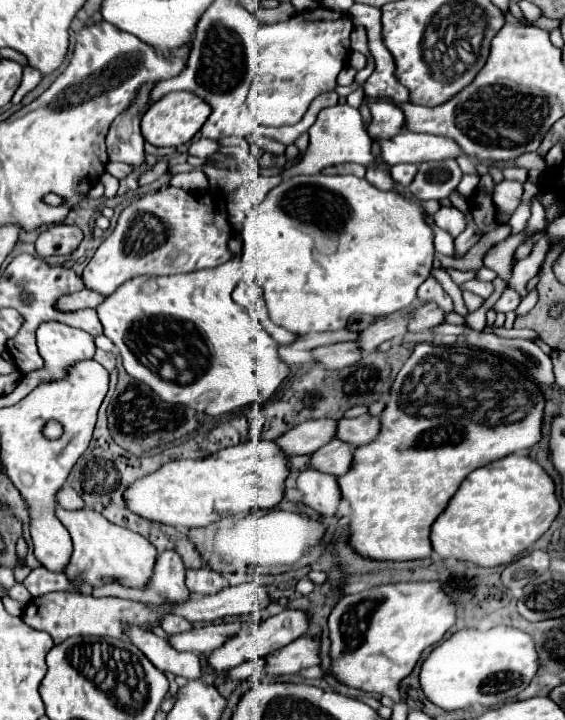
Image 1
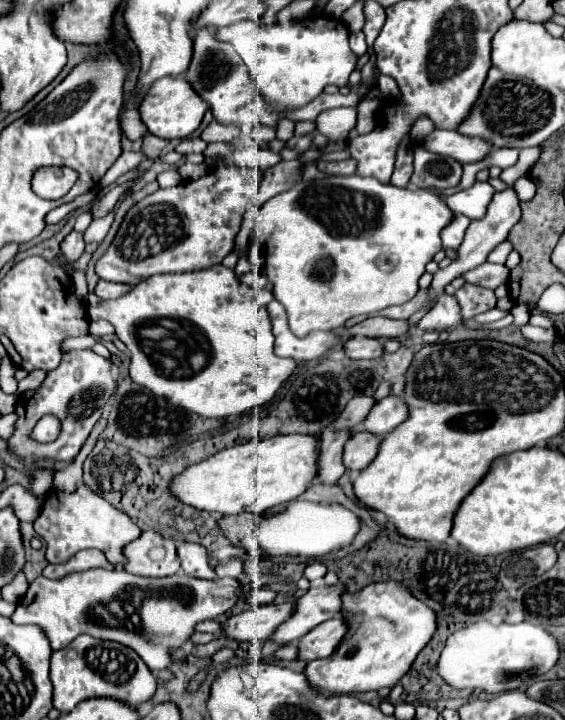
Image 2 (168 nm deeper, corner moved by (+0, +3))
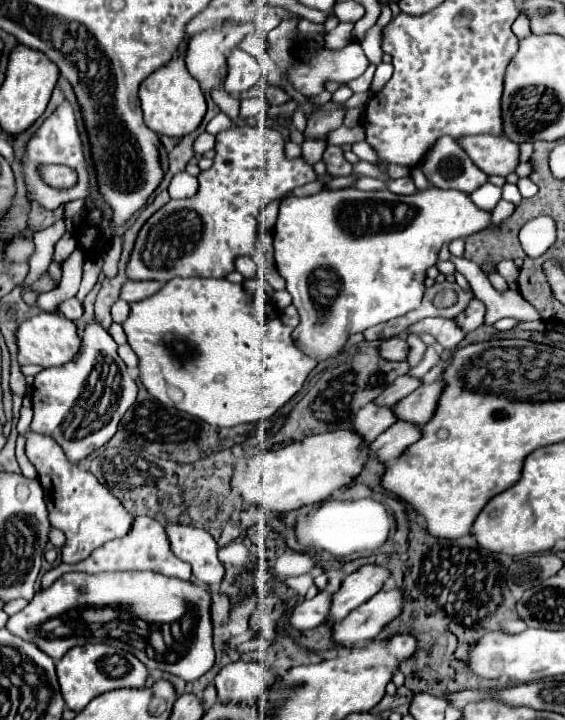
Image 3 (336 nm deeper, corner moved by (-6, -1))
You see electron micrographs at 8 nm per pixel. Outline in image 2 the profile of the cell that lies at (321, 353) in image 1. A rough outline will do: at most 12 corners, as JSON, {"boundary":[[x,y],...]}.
{"boundary":[[377,338],[345,342],[349,358],[379,358],[383,342]]}

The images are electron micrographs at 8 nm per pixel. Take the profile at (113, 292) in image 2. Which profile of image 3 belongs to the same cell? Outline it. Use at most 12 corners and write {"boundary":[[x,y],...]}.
{"boundary":[[161,282],[123,284],[119,296],[125,302],[137,302],[155,294]]}

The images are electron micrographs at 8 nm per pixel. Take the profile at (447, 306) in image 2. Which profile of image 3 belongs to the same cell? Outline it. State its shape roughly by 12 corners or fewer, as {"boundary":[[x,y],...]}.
{"boundary":[[477,298],[455,318],[461,330],[483,324],[485,306]]}

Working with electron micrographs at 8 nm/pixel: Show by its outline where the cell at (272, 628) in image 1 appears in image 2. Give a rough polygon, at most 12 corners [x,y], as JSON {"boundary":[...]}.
{"boundary":[[313,586],[269,638],[297,642],[341,614],[345,586]]}

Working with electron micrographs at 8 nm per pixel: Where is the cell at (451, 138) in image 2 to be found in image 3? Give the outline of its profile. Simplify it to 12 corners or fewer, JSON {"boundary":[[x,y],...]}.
{"boundary":[[463,136],[457,144],[487,176],[507,176],[519,144],[503,136]]}

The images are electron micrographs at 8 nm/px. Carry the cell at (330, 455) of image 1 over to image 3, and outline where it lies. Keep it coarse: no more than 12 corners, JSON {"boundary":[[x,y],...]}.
{"boundary":[[397,420],[369,444],[381,464],[415,440],[419,426]]}

